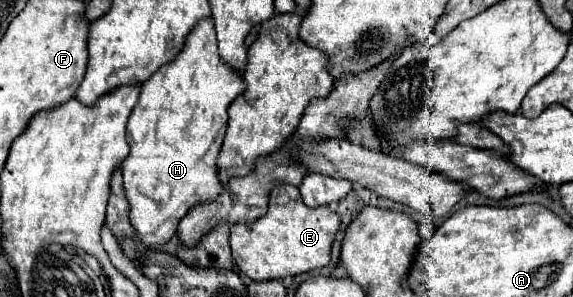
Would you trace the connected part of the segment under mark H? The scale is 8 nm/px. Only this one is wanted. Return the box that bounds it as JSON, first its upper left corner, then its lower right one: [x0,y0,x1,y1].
[120,18,244,262]

